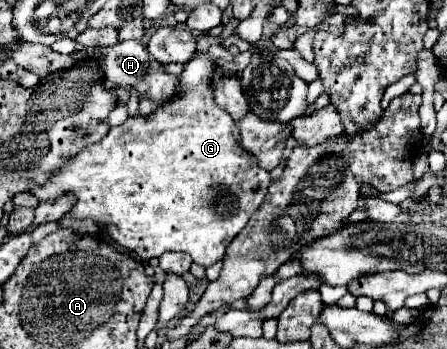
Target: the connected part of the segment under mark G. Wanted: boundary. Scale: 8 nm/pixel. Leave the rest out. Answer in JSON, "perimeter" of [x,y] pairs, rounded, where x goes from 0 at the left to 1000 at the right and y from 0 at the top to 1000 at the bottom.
{"perimeter":[[[454,149],[450,160],[436,160],[432,172],[423,172],[409,195],[409,206],[400,212],[400,246],[391,258],[391,275],[378,281],[369,298],[360,298],[351,315],[342,315],[333,332],[320,332],[320,327],[302,327],[302,332],[289,332],[271,361],[253,361],[239,390],[221,407],[221,413],[204,413],[195,418],[190,430],[181,430],[172,447],[163,447],[154,464],[145,464],[145,476],[132,476],[101,527],[65,527],[60,550],[74,556],[87,579],[101,579],[101,573],[128,573],[136,562],[168,562],[172,579],[163,585],[163,596],[154,602],[159,625],[163,630],[208,630],[217,636],[221,648],[235,653],[235,670],[257,688],[266,705],[284,711],[284,716],[298,716],[306,722],[306,734],[315,745],[338,745],[338,739],[356,739],[365,722],[374,716],[387,716],[387,722],[414,722],[432,739],[432,751],[450,756],[450,762],[472,762],[481,756],[485,745],[499,745],[503,734],[503,711],[512,705],[512,693],[548,653],[548,642],[557,636],[562,613],[584,590],[593,556],[597,556],[597,539],[606,527],[606,504],[597,487],[588,481],[562,481],[557,476],[557,453],[553,453],[553,436],[530,413],[530,355],[526,344],[481,298],[477,287],[477,241],[472,241],[472,212],[477,201],[485,195],[485,178],[481,166],[468,155],[468,149]]]}

